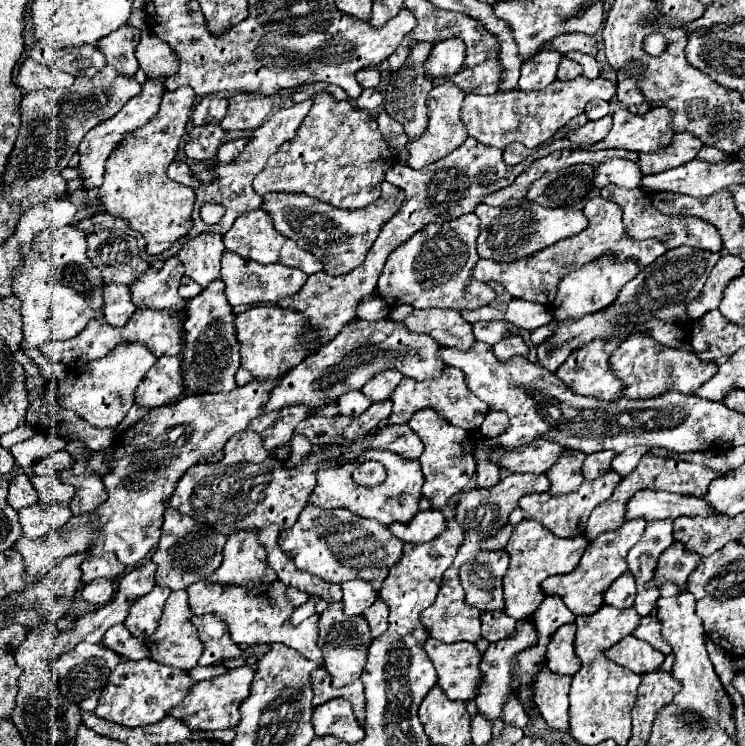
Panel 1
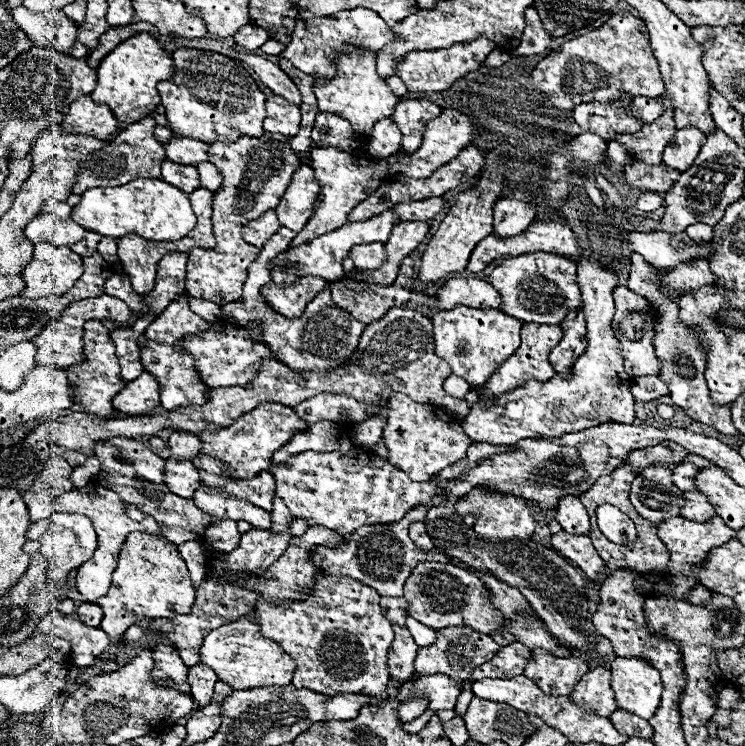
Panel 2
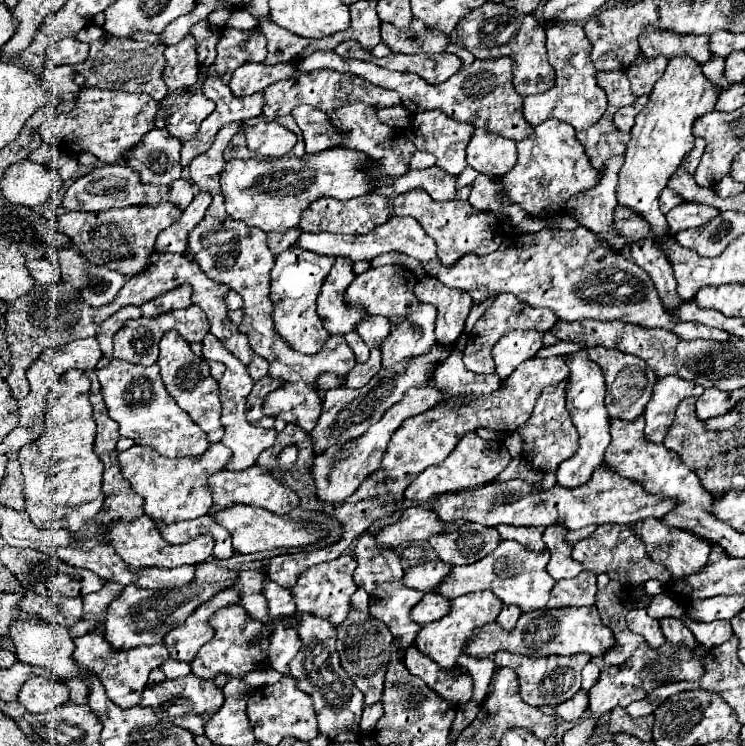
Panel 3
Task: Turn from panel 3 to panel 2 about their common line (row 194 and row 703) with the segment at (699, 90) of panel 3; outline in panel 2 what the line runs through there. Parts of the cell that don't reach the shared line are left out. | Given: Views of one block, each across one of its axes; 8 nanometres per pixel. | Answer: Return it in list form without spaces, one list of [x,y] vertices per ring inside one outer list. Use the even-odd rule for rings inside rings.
[[[618,656],[610,662],[610,672],[610,686],[616,694],[618,708],[650,720],[656,714],[662,696],[658,670],[638,656]]]

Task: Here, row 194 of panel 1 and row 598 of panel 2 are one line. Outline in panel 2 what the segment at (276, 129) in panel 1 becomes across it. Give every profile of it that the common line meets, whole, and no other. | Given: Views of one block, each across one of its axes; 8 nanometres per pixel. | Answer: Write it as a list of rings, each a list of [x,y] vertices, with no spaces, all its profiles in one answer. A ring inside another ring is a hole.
[[[207,573],[207,579],[198,586],[198,590],[196,590],[196,604],[194,604],[190,614],[174,616],[170,620],[150,620],[150,624],[148,624],[152,634],[160,634],[164,638],[170,638],[178,646],[180,658],[184,660],[184,664],[188,668],[192,668],[192,666],[202,662],[200,656],[198,656],[198,648],[202,646],[202,640],[204,640],[206,632],[212,632],[214,628],[220,628],[222,624],[228,624],[230,620],[255,617],[255,605],[260,596],[259,593],[248,591],[243,586],[225,584],[224,580],[216,580],[213,577],[211,573]]]

